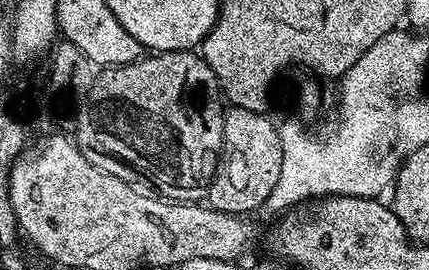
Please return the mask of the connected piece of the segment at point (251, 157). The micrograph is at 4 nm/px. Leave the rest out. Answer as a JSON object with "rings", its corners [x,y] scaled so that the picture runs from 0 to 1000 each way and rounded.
{"rings":[[[531,393],[520,419],[520,570],[510,578],[510,622],[501,630],[501,659],[492,670],[492,696],[483,704],[480,748],[503,781],[524,781],[534,796],[573,800],[599,774],[627,715],[653,652],[657,530],[650,470],[622,444],[620,422]]]}

